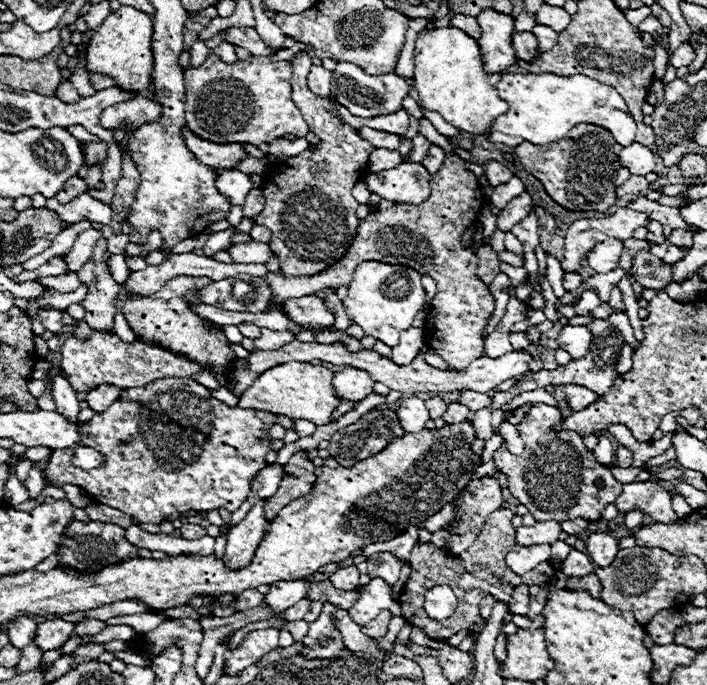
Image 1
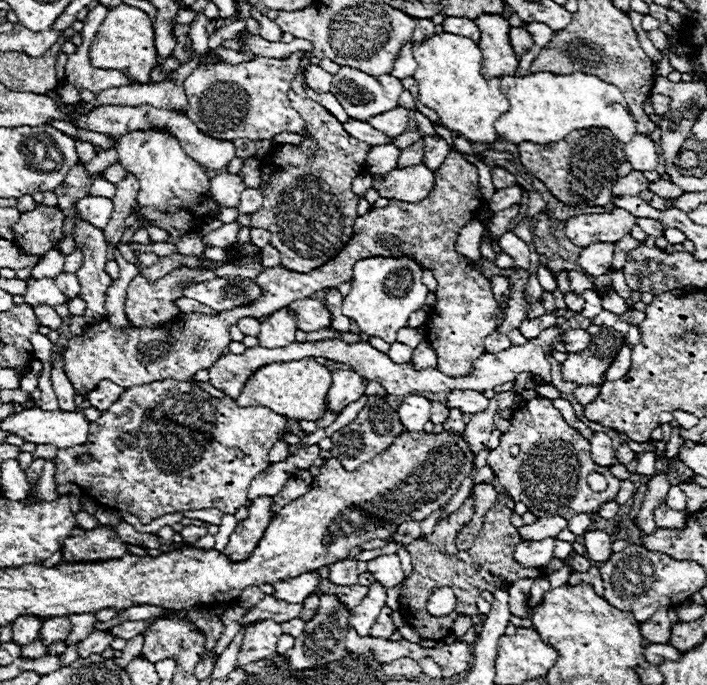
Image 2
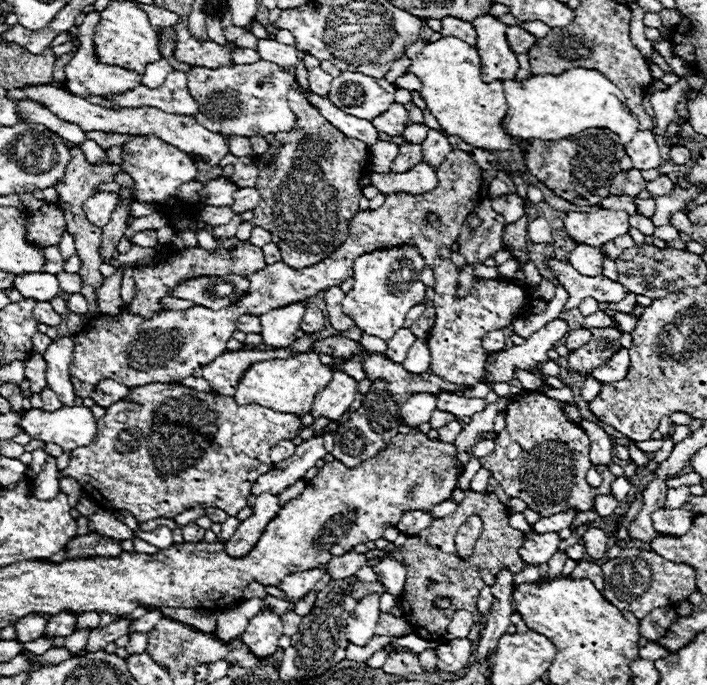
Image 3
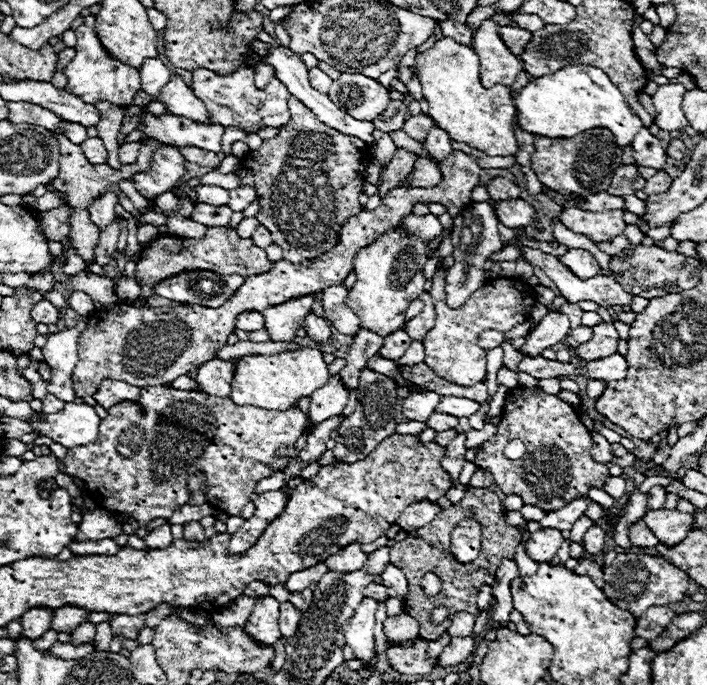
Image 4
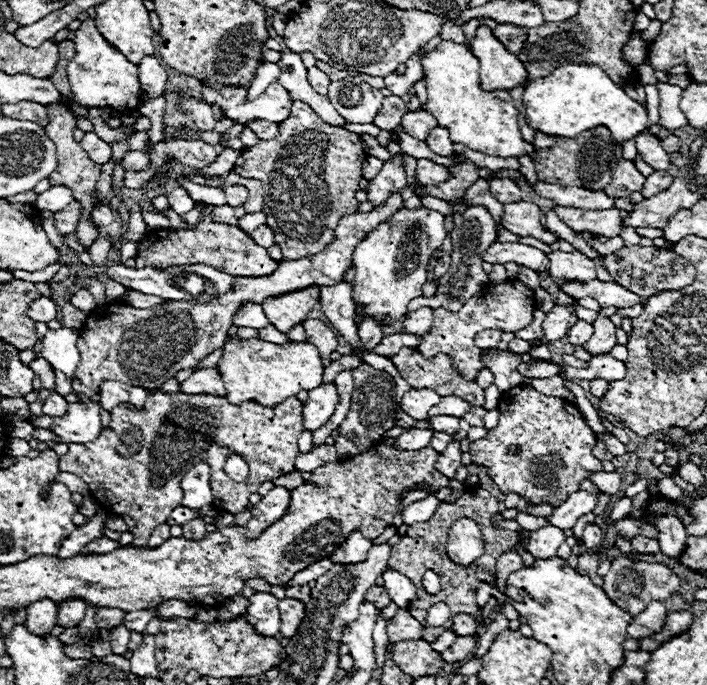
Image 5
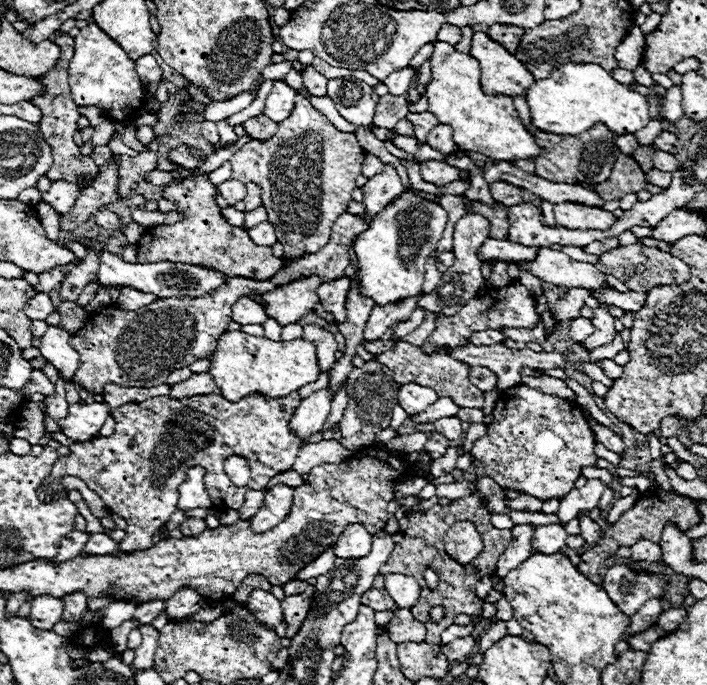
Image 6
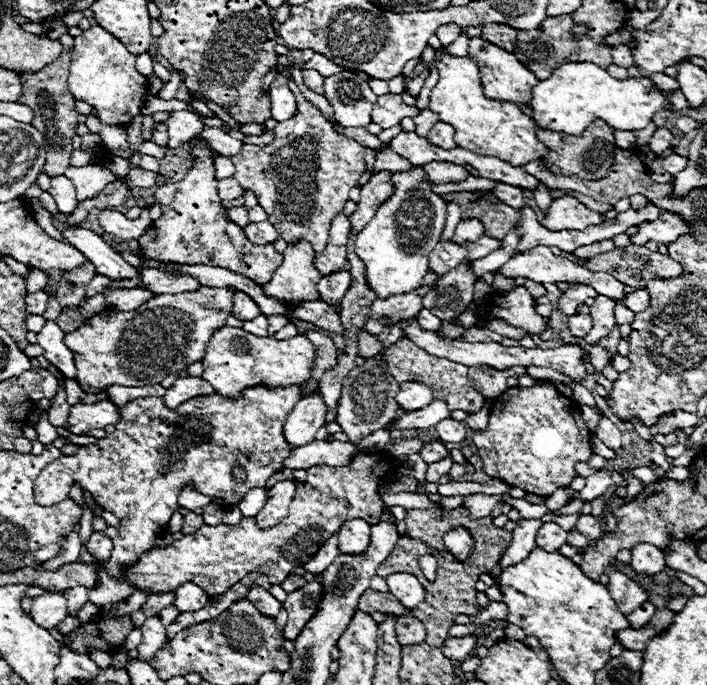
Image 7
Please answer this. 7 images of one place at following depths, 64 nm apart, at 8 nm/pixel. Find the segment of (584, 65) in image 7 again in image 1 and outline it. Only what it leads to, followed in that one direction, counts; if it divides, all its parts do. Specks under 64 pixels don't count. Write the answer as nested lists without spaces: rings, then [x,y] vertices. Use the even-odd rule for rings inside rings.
[[[502,74],[498,82],[498,96],[508,102],[508,112],[492,122],[488,140],[494,144],[518,146],[522,142],[550,144],[568,134],[568,130],[580,122],[596,124],[612,132],[618,144],[630,146],[636,136],[636,122],[628,112],[622,96],[612,88],[594,78],[576,74],[570,78],[554,74]]]

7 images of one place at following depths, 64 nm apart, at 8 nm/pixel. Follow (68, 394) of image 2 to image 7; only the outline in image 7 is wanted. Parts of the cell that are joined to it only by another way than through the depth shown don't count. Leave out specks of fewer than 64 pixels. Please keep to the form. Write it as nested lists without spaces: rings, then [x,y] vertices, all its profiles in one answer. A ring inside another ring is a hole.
[[[46,320],[38,332],[38,346],[44,348],[44,358],[56,366],[66,378],[76,378],[76,364],[72,350],[64,344],[64,332],[52,320]]]

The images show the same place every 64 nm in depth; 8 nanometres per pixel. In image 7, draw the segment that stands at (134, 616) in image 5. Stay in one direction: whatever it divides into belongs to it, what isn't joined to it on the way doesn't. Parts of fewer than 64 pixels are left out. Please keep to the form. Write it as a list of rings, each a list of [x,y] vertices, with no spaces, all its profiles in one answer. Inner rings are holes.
[[[174,592],[170,594],[150,594],[146,604],[142,606],[142,612],[146,618],[152,618],[152,616],[158,616],[158,612],[166,606],[170,606],[174,602]]]

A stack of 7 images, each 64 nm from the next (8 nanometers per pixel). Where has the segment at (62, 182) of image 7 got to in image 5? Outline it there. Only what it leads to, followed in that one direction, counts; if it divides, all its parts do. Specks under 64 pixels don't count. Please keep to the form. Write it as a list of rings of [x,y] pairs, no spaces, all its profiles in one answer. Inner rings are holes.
[[[52,186],[48,192],[40,194],[34,202],[34,206],[38,210],[50,210],[50,212],[58,212],[62,208],[66,208],[72,202],[72,192],[66,186]]]

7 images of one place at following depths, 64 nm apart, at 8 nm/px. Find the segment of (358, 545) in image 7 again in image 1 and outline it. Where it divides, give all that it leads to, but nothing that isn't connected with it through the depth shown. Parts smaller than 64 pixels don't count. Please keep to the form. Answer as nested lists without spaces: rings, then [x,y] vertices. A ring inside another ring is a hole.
[[[348,566],[348,568],[342,568],[338,572],[334,572],[330,576],[330,582],[336,590],[356,590],[358,586],[358,568],[356,566]]]

